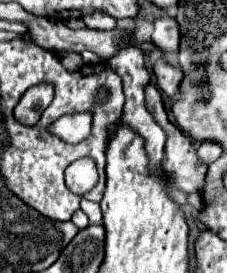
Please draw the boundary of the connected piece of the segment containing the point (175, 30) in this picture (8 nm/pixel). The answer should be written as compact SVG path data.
M158 18L154 22L154 32L152 32L152 42L164 50L166 54L176 54L180 48L180 28L176 18Z

